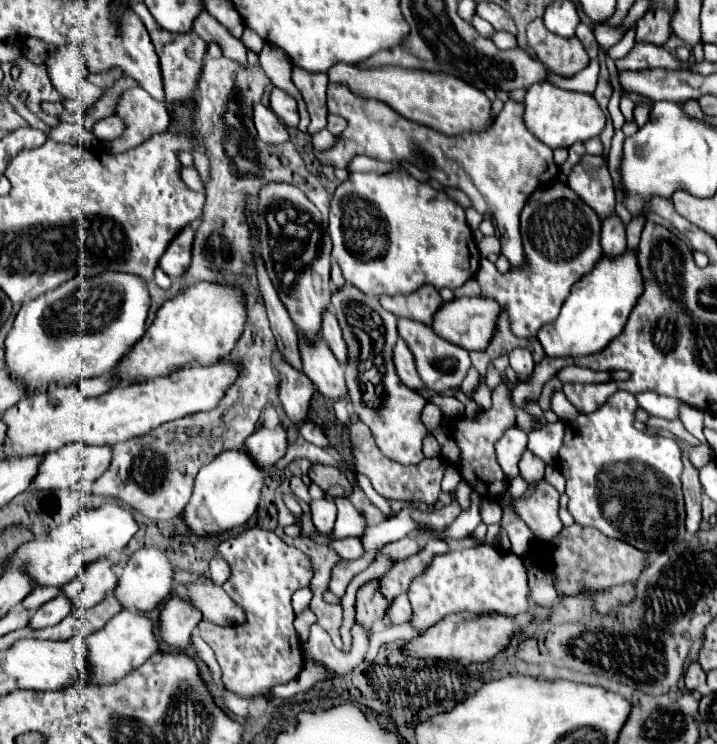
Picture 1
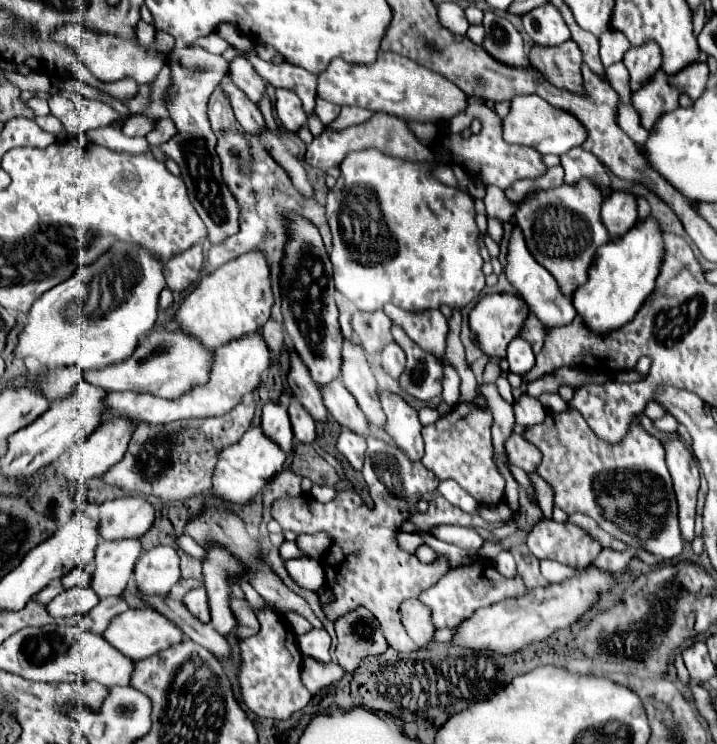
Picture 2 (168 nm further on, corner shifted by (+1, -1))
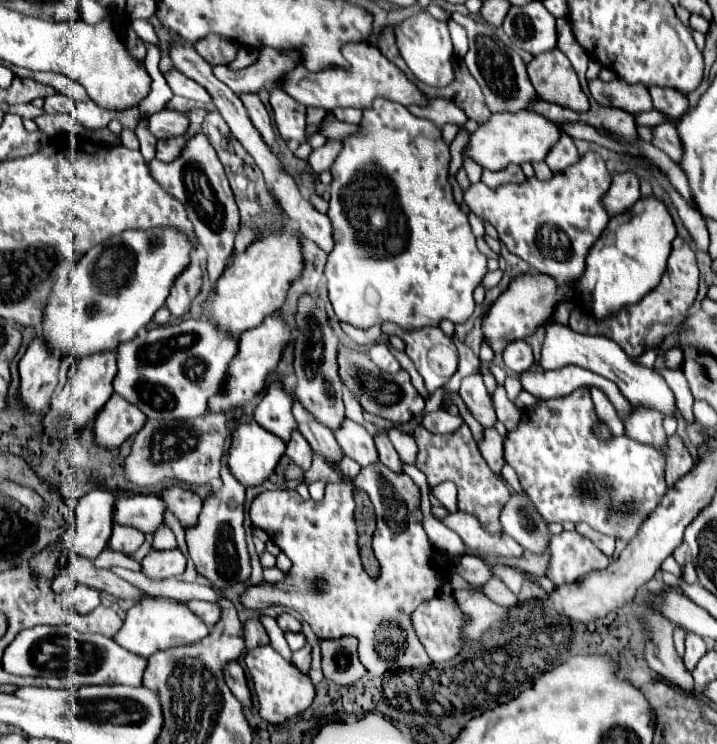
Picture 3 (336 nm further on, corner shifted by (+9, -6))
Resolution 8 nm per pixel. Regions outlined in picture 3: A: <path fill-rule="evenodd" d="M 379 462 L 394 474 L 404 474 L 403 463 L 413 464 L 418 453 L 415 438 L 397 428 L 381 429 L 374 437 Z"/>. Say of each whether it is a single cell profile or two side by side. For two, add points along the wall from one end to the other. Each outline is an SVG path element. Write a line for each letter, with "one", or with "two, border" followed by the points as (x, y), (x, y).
A: two, border (386, 430), (386, 437), (402, 460)

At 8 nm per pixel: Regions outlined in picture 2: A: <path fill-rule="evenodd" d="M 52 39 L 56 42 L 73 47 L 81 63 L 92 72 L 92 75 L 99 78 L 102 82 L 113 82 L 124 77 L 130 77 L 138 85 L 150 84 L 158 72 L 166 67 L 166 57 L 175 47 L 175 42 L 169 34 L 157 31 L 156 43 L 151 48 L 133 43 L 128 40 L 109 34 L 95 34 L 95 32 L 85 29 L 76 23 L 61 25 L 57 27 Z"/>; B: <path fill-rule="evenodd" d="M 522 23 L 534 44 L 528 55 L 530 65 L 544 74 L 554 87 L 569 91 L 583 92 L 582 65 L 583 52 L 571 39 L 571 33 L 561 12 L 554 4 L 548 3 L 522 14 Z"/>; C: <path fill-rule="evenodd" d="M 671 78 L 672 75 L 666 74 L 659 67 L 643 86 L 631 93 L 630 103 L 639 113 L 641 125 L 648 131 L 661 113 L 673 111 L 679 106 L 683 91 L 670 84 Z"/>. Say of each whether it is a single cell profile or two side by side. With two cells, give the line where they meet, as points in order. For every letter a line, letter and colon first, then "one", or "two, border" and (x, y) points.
A: one
B: two, border (570, 39), (557, 45), (534, 43)
C: one

